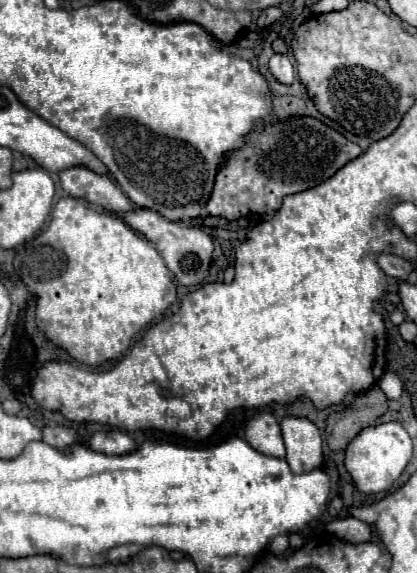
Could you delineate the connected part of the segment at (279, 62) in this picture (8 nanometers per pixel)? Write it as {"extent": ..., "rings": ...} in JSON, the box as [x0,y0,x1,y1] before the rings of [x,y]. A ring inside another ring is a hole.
{"extent":[270,55,294,85],"rings":[[[272,55],[270,57],[270,71],[284,85],[290,85],[294,81],[294,67],[286,55]]]}

